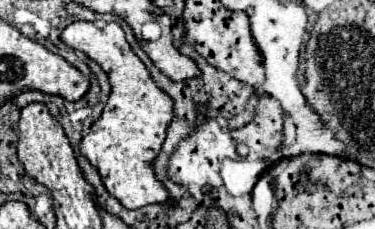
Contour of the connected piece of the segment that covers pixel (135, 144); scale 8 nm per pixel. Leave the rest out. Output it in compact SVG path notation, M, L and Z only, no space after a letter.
M76 21L62 31L62 41L72 49L84 51L110 77L112 93L102 117L80 143L80 151L100 171L108 193L126 209L140 209L152 203L174 203L168 189L154 173L154 159L174 119L174 99L154 83L148 67L130 49L124 29L118 23Z

